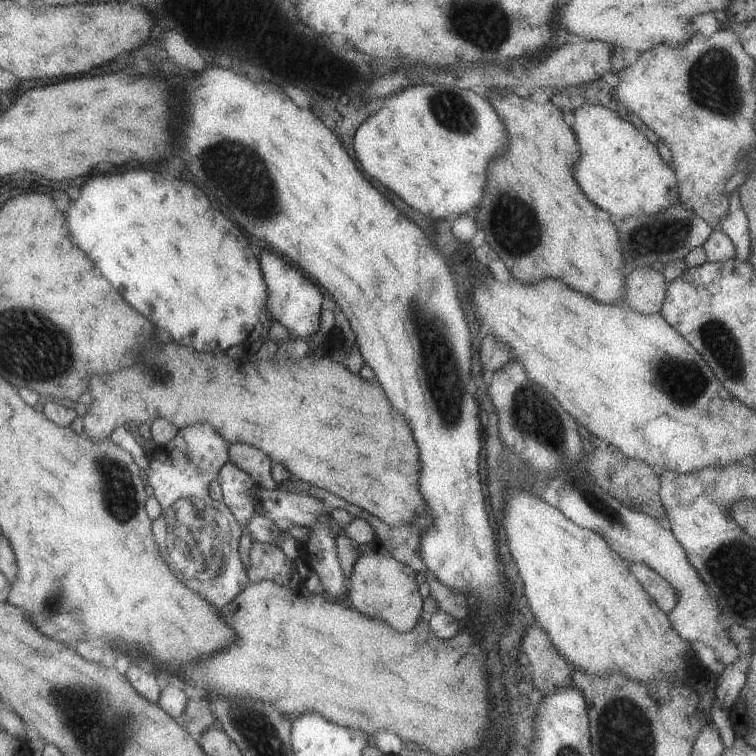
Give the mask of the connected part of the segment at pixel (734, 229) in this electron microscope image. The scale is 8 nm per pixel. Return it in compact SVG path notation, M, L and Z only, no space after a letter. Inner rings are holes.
M733 188L728 194L729 214L719 220L719 228L725 233L725 236L732 240L735 248L734 258L740 261L747 261L749 258L749 246L751 244L748 231L748 221L743 212L739 190Z

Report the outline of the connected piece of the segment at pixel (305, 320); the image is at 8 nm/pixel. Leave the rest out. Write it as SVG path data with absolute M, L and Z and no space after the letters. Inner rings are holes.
M263 250L257 260L259 260L263 282L267 286L267 302L265 302L267 312L275 322L287 328L290 338L308 340L319 328L319 314L321 300L323 300L319 288L309 278L305 278L297 268L291 268L283 258L279 258L273 252Z

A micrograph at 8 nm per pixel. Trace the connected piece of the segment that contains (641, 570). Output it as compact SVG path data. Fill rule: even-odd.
M627 564L629 572L643 586L643 590L645 590L649 599L653 600L661 608L662 612L668 615L673 610L673 606L677 604L677 592L675 592L675 588L667 580L663 580L652 568L645 566L645 564Z

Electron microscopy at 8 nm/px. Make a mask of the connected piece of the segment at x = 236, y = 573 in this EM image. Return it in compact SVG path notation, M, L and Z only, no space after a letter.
M209 424L185 426L176 429L173 440L150 452L149 468L143 472L161 508L160 516L151 520L151 534L155 536L161 560L165 560L169 572L185 588L215 608L229 604L249 584L238 553L243 528L222 500L209 496L209 483L229 460L229 445Z

